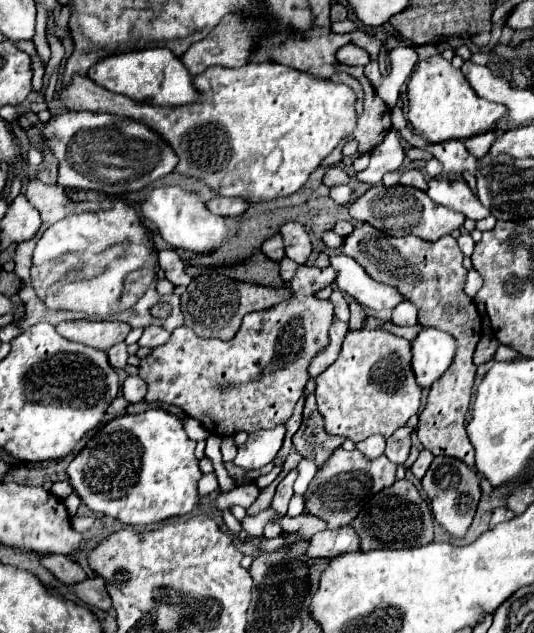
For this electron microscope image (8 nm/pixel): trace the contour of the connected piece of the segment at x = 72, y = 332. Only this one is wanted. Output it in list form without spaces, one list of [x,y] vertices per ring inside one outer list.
[[[71,320],[57,324],[57,332],[67,340],[81,342],[97,350],[109,350],[111,346],[125,340],[131,326],[125,322],[91,322],[91,320]]]

